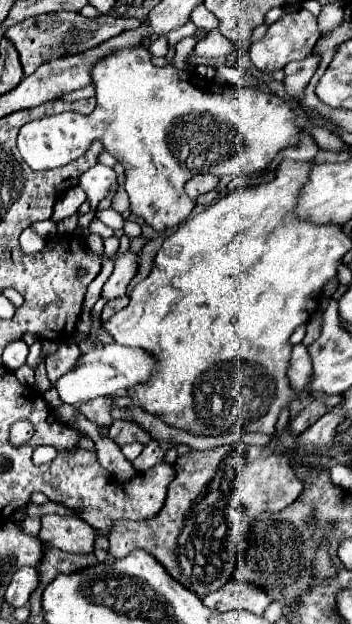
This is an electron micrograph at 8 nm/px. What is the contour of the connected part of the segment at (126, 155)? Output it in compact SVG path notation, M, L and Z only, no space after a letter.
M137 46L137 48L123 48L119 52L113 52L109 58L103 58L91 72L93 76L93 84L97 86L97 108L89 114L89 116L79 116L79 132L83 134L63 134L63 122L59 122L59 114L57 116L47 116L43 120L35 120L35 122L29 122L25 124L21 130L19 130L19 138L17 138L17 148L23 156L23 160L31 166L31 170L49 170L49 168L57 168L61 164L69 164L71 160L77 160L81 158L87 148L91 146L93 140L101 140L105 150L111 152L127 170L127 180L125 180L125 190L129 194L129 200L131 200L131 212L135 216L141 216L149 226L153 226L157 232L165 232L169 228L175 228L177 224L185 222L187 216L191 214L191 210L195 208L195 202L185 194L183 186L185 182L193 176L193 174L221 174L221 176L253 176L253 174L259 174L263 172L277 156L283 148L289 148L289 146L297 146L299 144L299 128L295 126L295 118L297 114L275 94L271 92L263 92L259 88L235 88L235 86L221 86L213 80L205 80L205 78L199 78L195 72L187 72L187 80L185 80L185 72L183 70L175 70L175 68L155 68L151 64L151 54L145 46Z

